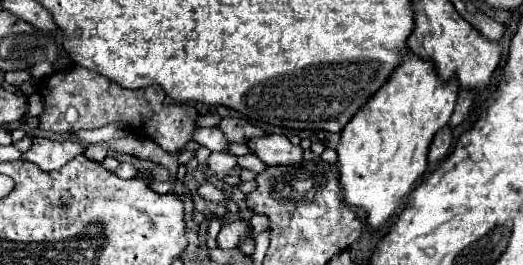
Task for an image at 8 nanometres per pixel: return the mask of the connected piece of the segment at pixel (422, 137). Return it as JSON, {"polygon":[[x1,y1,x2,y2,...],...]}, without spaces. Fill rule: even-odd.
{"polygon":[[412,52,402,58,394,76,350,124,342,130,338,152,340,186,346,206,362,208,370,228,380,228,400,206,402,196,428,168,428,148,438,130,442,130,454,110,458,84,442,84,430,62,418,60]]}

